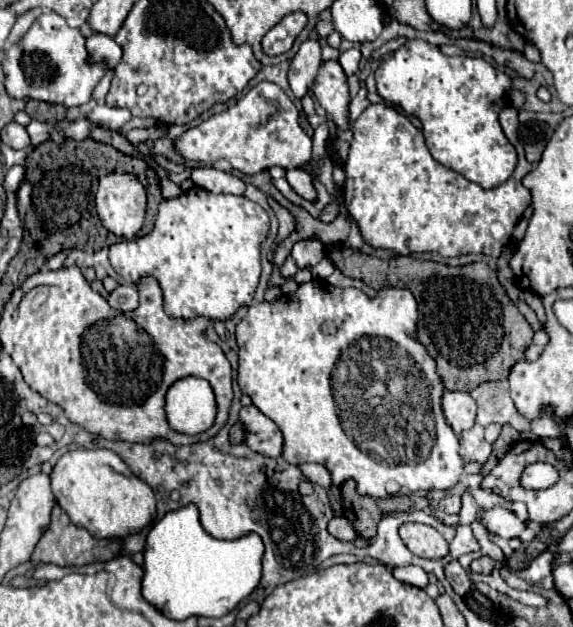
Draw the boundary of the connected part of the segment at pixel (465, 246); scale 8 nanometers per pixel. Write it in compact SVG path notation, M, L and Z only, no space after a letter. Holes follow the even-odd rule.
M385 103L369 105L353 123L353 143L345 161L347 179L343 187L343 203L359 223L363 239L373 247L391 249L399 255L435 251L443 257L467 253L499 257L531 203L529 189L521 185L521 179L531 171L531 163L525 159L523 145L517 139L517 109L503 109L499 121L513 147L519 147L519 165L503 185L485 191L437 163L425 145L423 133L397 109ZM493 223L505 227L507 239L501 241L491 235Z

